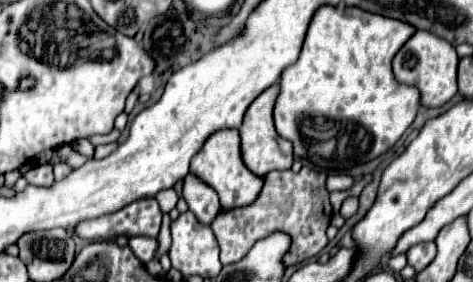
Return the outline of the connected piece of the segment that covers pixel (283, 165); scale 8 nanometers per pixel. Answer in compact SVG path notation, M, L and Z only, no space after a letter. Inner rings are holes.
M268 86L246 110L246 116L240 124L240 152L242 160L248 170L252 170L256 176L266 176L270 170L286 170L292 166L292 150L282 150L278 144L278 134L272 122L272 110L274 110L274 98L278 94L278 86Z

